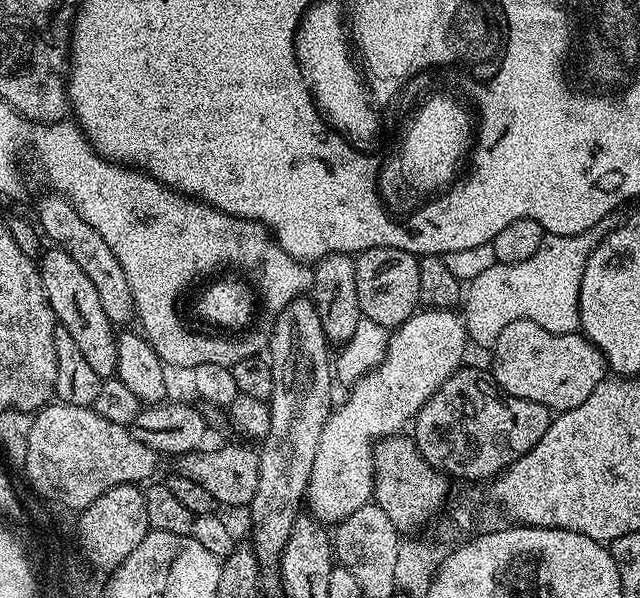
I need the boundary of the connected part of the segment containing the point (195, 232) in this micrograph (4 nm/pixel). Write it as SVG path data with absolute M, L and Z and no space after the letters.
M70 121L35 124L27 129L31 130L25 131L23 138L31 142L32 148L39 153L39 162L51 181L50 189L62 198L67 198L69 204L77 208L81 220L85 220L85 224L90 224L105 239L105 244L109 244L121 268L125 268L125 276L133 292L138 325L143 325L142 333L157 352L159 359L168 367L179 366L180 371L192 370L198 366L230 367L232 362L238 362L241 357L240 351L211 350L210 340L203 334L194 334L193 331L187 330L182 316L179 315L179 297L198 278L213 273L218 266L231 265L233 269L240 270L238 273L248 283L253 284L257 291L262 309L264 306L271 316L284 313L296 298L310 291L312 267L289 256L289 252L285 252L285 248L279 246L271 231L262 222L221 212L215 206L199 201L198 198L170 190L153 176L144 174L142 170L121 166L103 158L93 149L78 125Z

